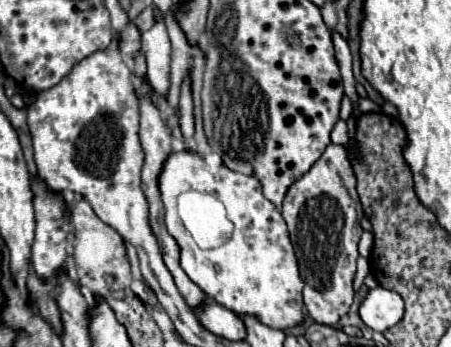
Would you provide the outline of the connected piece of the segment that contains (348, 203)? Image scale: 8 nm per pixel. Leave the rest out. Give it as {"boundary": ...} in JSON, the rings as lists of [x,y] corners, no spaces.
{"boundary":[[[328,145],[322,157],[312,165],[312,169],[302,175],[290,189],[282,203],[282,217],[288,225],[292,245],[296,247],[296,257],[300,263],[300,275],[304,279],[304,305],[308,315],[322,325],[334,325],[336,315],[348,313],[354,291],[352,281],[356,275],[356,259],[358,259],[358,241],[362,237],[360,219],[364,217],[364,209],[360,197],[356,193],[356,177],[352,163],[348,159],[348,151],[344,145]]]}

